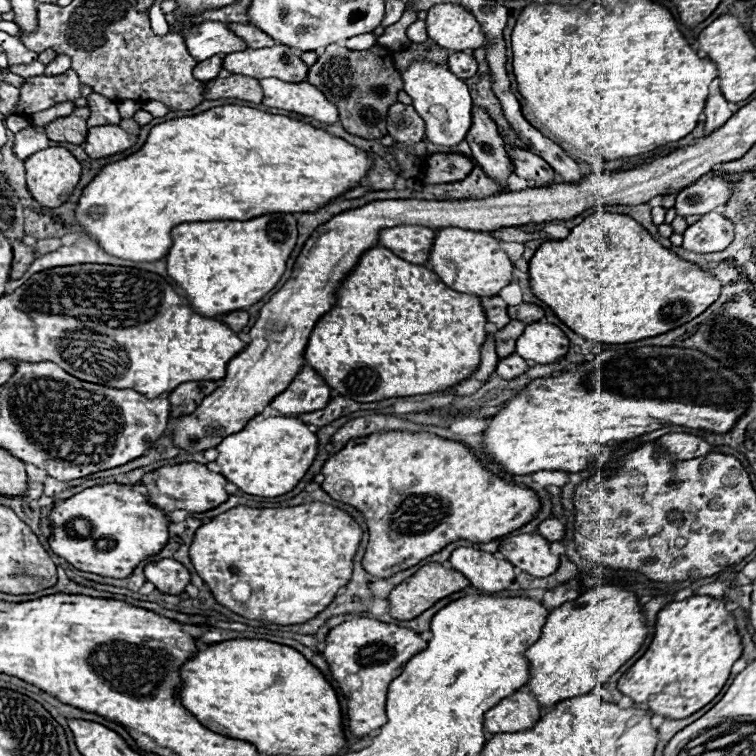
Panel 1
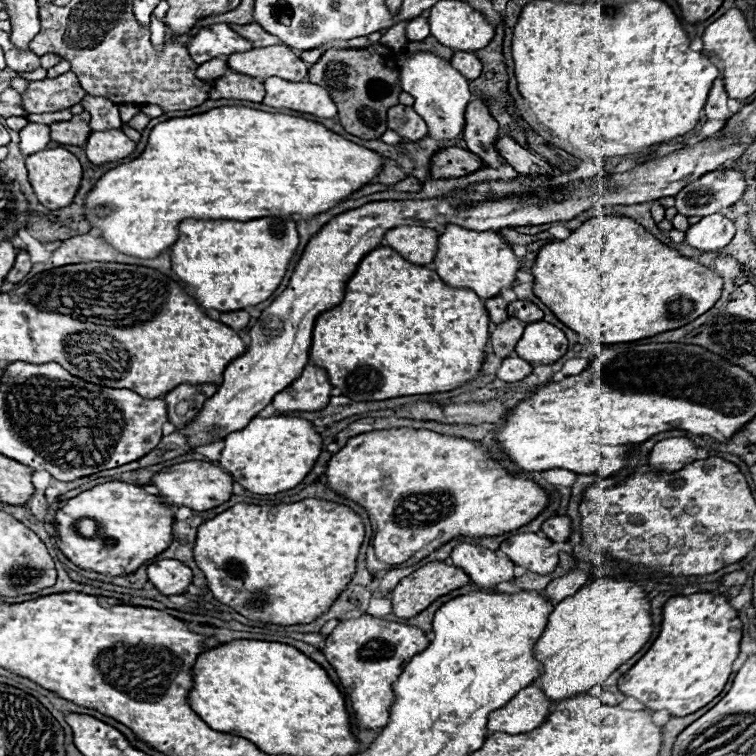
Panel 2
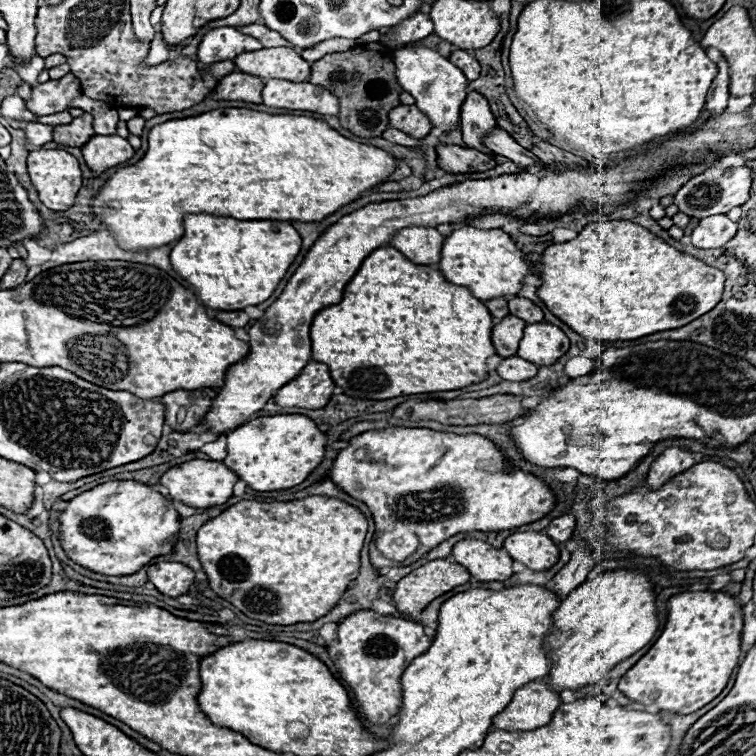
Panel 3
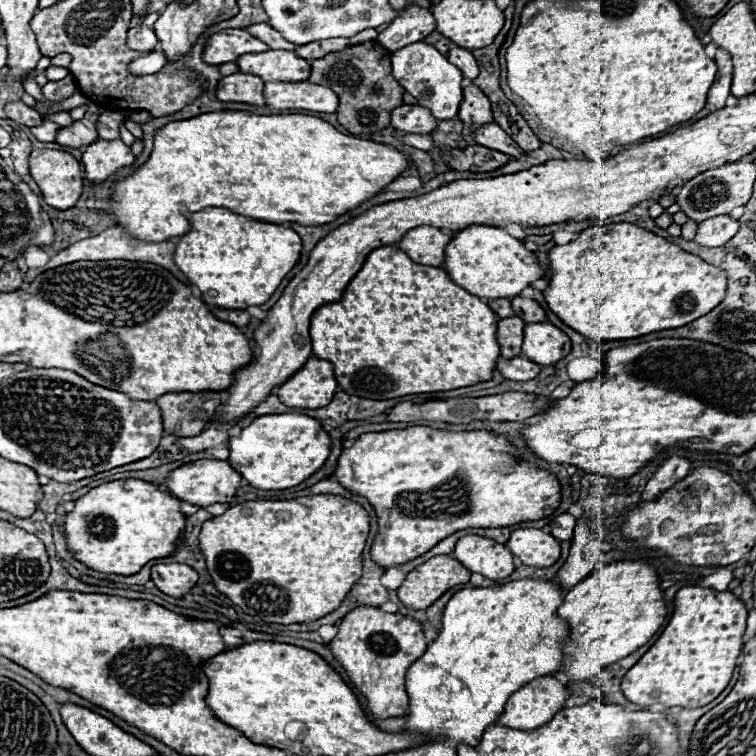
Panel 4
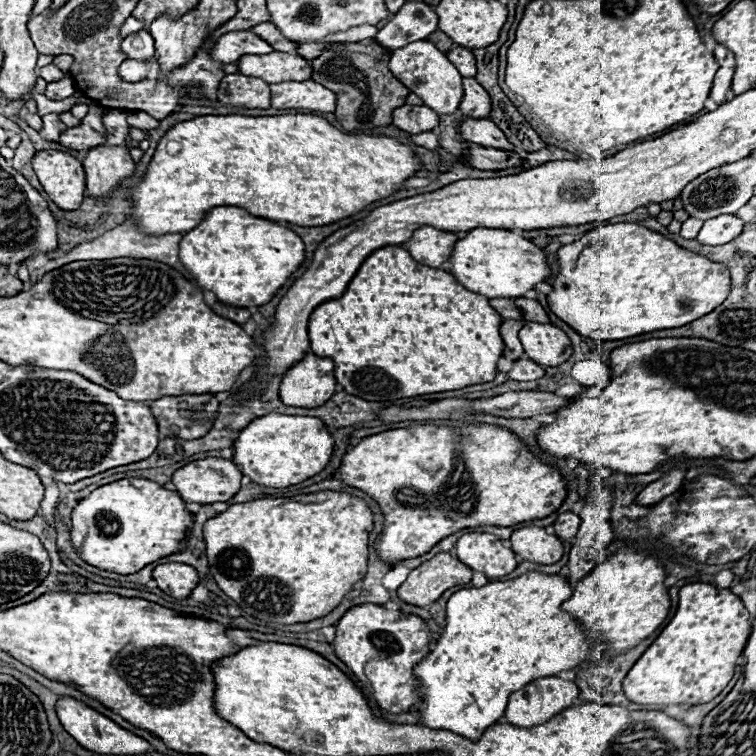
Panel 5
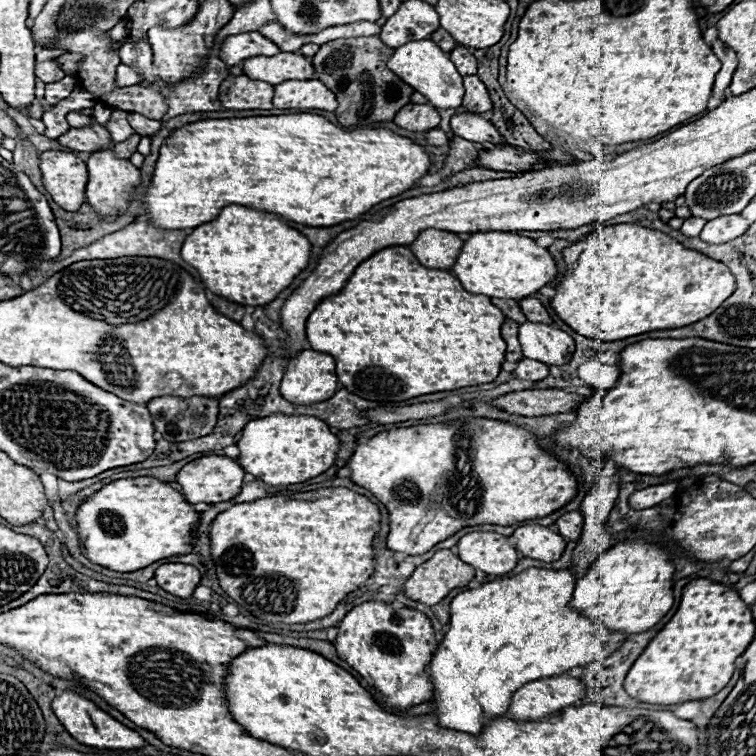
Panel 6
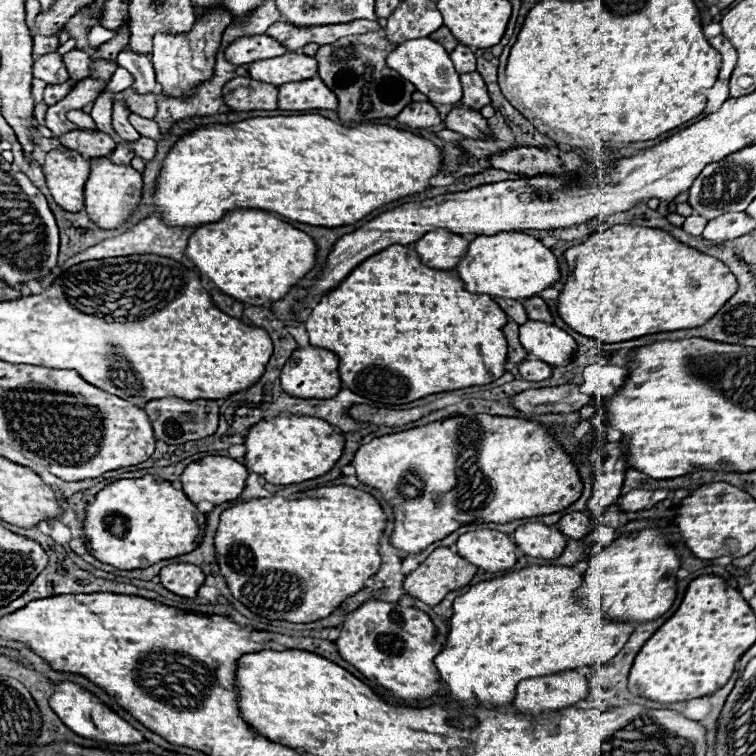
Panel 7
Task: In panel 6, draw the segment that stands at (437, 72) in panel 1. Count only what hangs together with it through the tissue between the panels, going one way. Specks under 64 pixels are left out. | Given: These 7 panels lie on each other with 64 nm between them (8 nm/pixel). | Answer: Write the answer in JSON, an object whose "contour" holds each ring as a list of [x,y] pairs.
{"contour":[[[414,40],[396,48],[392,58],[388,60],[388,68],[406,84],[410,84],[416,92],[424,94],[434,108],[458,108],[462,104],[462,76],[446,56],[446,52],[442,52],[442,48],[432,40]]]}

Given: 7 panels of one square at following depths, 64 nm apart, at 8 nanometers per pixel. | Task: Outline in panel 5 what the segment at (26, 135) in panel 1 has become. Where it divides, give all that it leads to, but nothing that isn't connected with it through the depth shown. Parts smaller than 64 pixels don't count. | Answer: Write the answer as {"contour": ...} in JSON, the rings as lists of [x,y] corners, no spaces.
{"contour":[[[46,114],[46,116],[42,116],[42,120],[44,120],[44,128],[40,130],[40,136],[46,140],[56,142],[58,136],[68,128],[66,124],[60,122],[60,114]]]}

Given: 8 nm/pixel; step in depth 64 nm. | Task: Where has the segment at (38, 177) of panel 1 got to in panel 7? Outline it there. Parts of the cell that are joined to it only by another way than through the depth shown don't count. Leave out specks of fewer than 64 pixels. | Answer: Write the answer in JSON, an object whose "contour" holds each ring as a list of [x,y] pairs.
{"contour":[[[52,150],[44,160],[46,184],[52,198],[66,212],[84,210],[84,184],[90,174],[90,162],[74,150]]]}

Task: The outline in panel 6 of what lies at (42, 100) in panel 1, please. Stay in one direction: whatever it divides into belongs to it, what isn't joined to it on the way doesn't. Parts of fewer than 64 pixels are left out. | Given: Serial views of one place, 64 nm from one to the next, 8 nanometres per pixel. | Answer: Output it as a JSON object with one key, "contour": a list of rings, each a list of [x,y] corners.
{"contour":[[[66,76],[62,78],[60,82],[54,82],[54,84],[46,84],[46,94],[44,94],[44,100],[48,104],[58,104],[60,100],[64,100],[76,86],[76,80],[72,76]]]}

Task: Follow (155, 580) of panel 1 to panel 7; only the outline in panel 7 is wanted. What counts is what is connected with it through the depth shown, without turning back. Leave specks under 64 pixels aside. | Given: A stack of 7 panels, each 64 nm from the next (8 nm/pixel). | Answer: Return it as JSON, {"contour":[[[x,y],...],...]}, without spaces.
{"contour":[[[170,564],[160,570],[160,584],[184,598],[196,598],[198,588],[204,582],[204,572],[194,564]]]}

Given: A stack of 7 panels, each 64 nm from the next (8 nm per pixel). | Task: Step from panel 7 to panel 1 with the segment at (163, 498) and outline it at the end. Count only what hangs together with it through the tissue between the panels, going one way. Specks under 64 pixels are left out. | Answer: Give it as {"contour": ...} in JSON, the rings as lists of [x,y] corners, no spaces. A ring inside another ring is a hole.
{"contour":[[[102,484],[86,488],[68,500],[62,500],[50,512],[52,536],[50,548],[66,558],[74,568],[108,578],[126,578],[148,556],[158,554],[168,540],[168,524],[164,510],[126,484]],[[84,518],[92,524],[90,536],[80,536],[72,528],[72,520]]]}

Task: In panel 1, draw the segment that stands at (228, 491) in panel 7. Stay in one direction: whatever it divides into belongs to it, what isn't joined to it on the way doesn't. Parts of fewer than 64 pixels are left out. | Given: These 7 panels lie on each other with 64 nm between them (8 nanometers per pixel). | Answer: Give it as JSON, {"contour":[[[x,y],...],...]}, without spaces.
{"contour":[[[182,462],[176,466],[162,466],[154,472],[144,474],[142,484],[150,490],[148,494],[150,502],[154,506],[158,504],[158,508],[162,508],[164,512],[172,512],[172,510],[206,512],[228,500],[228,492],[226,492],[228,480],[222,474],[208,470],[206,464],[200,464],[200,462]]]}

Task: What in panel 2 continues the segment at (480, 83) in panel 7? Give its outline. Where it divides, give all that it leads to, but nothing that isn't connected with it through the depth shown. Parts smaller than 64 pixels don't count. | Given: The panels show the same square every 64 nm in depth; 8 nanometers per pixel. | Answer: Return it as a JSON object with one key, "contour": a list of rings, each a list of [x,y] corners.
{"contour":[[[472,96],[470,106],[466,106],[464,140],[468,144],[468,150],[478,154],[490,168],[498,168],[502,164],[500,154],[494,148],[496,138],[498,138],[498,122],[490,116],[490,110],[486,108],[484,100]]]}

